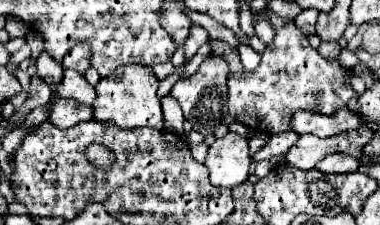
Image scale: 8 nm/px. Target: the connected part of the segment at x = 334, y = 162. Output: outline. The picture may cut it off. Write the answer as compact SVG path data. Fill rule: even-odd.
M334 153L316 165L322 173L354 173L358 171L358 161L354 157L346 157L346 153Z

